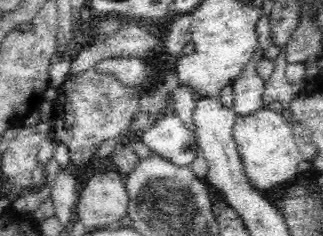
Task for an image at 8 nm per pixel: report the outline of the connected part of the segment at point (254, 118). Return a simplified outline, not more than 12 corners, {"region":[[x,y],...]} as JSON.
{"region":[[274,110],[238,116],[234,140],[254,190],[294,182],[300,150]]}

